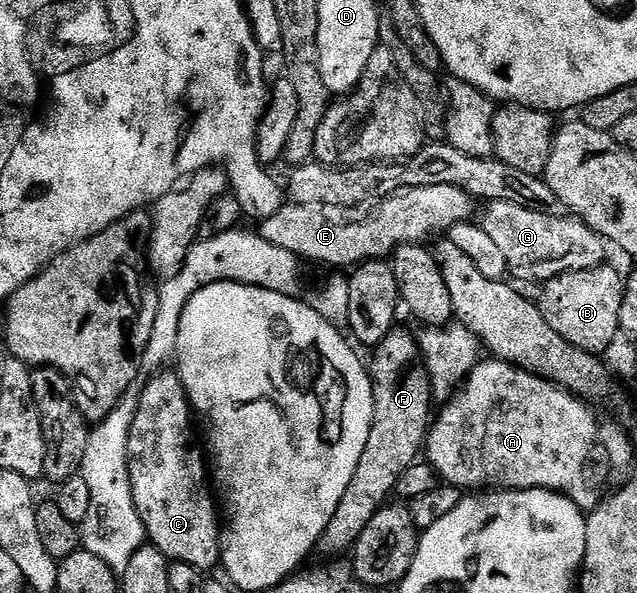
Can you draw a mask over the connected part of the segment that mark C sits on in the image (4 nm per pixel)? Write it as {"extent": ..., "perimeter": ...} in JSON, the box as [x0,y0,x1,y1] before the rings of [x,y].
{"extent":[129,372,223,572],"perimeter":[[[170,372],[170,374],[157,374],[149,382],[149,387],[146,388],[142,394],[139,394],[139,401],[137,403],[137,412],[135,420],[129,429],[129,479],[131,480],[131,492],[135,500],[135,508],[139,512],[139,516],[145,525],[145,532],[148,541],[156,546],[159,552],[163,552],[165,557],[173,562],[186,562],[195,568],[204,570],[206,572],[212,571],[211,568],[220,563],[221,560],[221,535],[223,533],[222,523],[217,523],[217,510],[219,511],[219,502],[215,497],[214,491],[211,489],[211,474],[207,469],[207,458],[201,450],[197,447],[197,442],[193,439],[193,422],[195,423],[195,411],[189,405],[189,397],[185,391],[185,386],[181,382],[180,374]]]}

